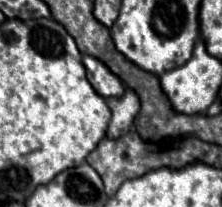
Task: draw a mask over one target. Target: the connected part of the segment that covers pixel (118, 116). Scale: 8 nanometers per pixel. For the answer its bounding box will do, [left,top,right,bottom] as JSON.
[107,90,139,140]

